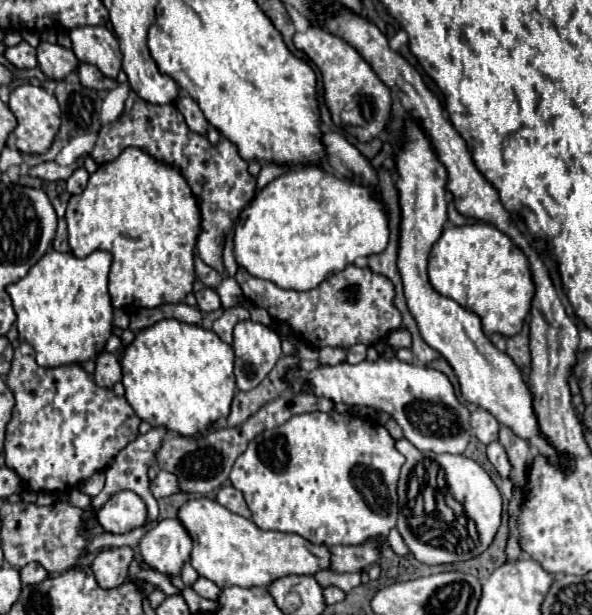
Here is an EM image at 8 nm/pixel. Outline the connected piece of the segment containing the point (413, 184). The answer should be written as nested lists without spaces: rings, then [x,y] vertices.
[[[405,120],[405,142],[397,152],[397,174],[403,214],[397,268],[403,278],[407,308],[415,318],[423,340],[453,366],[461,384],[461,396],[467,402],[485,408],[501,424],[513,428],[513,432],[525,438],[535,452],[547,456],[551,462],[561,462],[561,456],[557,456],[547,440],[537,434],[537,416],[533,412],[531,392],[525,386],[517,364],[487,340],[477,314],[461,308],[453,298],[441,296],[429,282],[429,254],[447,222],[447,170],[439,162],[431,140],[415,120]]]

